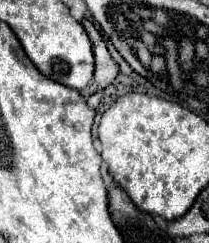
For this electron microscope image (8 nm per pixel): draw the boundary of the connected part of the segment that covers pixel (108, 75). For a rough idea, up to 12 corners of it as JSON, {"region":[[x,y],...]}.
{"region":[[84,18],[82,26],[94,50],[94,82],[82,92],[90,94],[112,84],[120,68],[108,54],[98,30]]}

